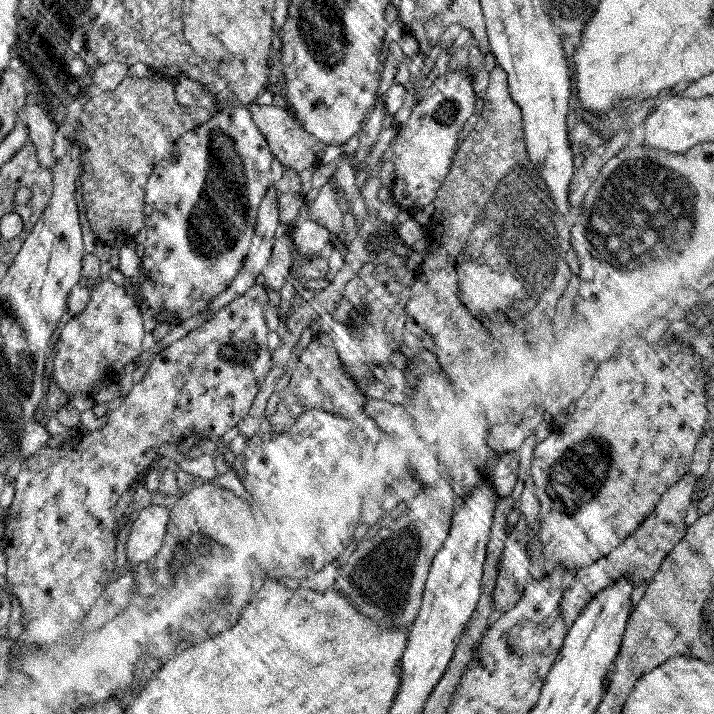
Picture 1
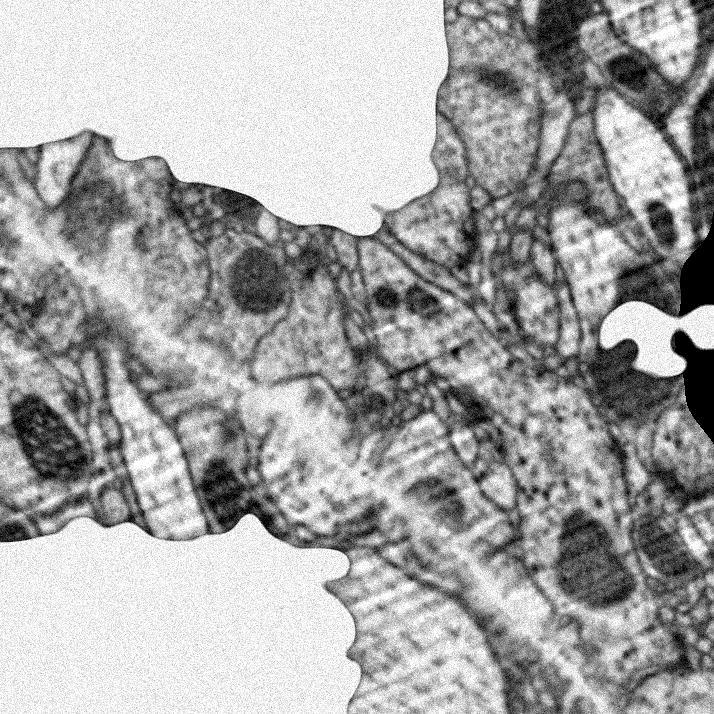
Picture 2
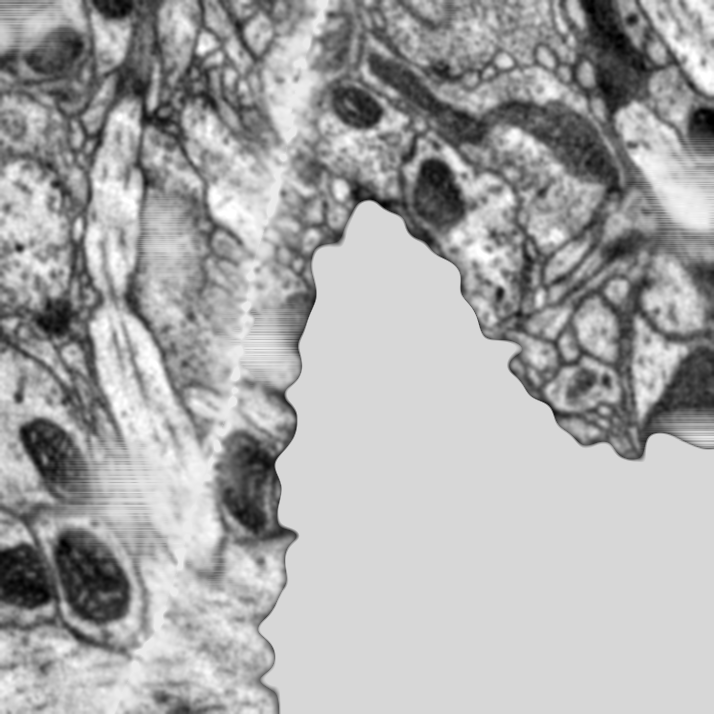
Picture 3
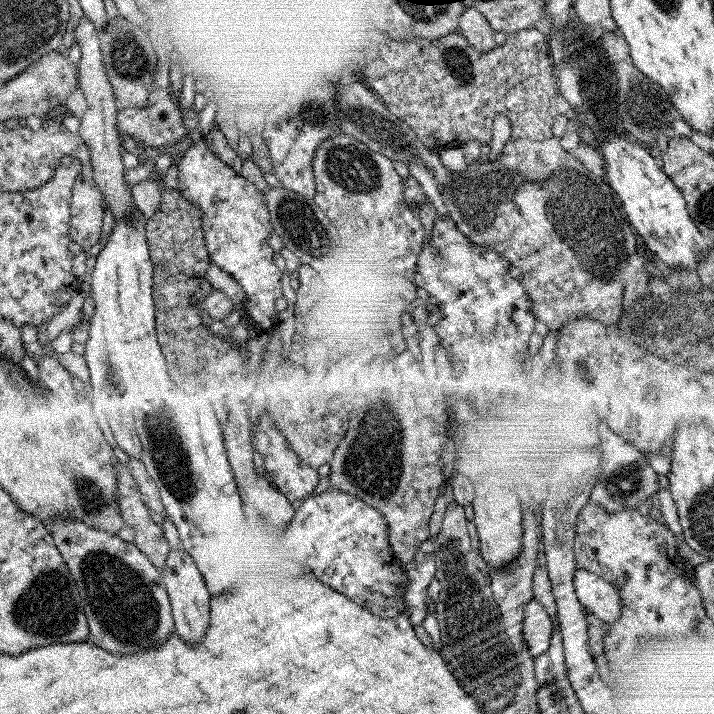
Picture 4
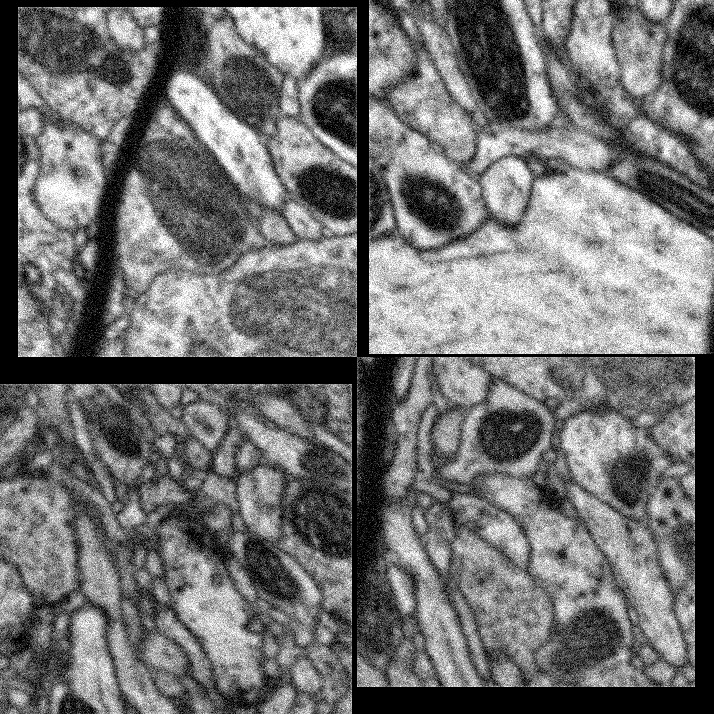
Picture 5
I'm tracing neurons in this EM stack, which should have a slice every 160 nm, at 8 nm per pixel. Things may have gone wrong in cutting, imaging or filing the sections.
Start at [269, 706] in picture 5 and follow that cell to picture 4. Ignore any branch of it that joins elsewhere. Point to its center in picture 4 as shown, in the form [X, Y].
[311, 288]

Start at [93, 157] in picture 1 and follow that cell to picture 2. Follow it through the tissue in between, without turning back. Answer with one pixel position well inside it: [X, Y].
[484, 83]

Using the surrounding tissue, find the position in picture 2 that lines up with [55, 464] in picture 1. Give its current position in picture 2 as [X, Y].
[576, 405]

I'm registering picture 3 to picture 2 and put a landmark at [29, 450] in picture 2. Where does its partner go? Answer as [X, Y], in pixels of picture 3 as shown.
[53, 489]

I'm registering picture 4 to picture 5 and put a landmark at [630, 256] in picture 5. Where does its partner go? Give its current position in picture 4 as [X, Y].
[296, 637]

